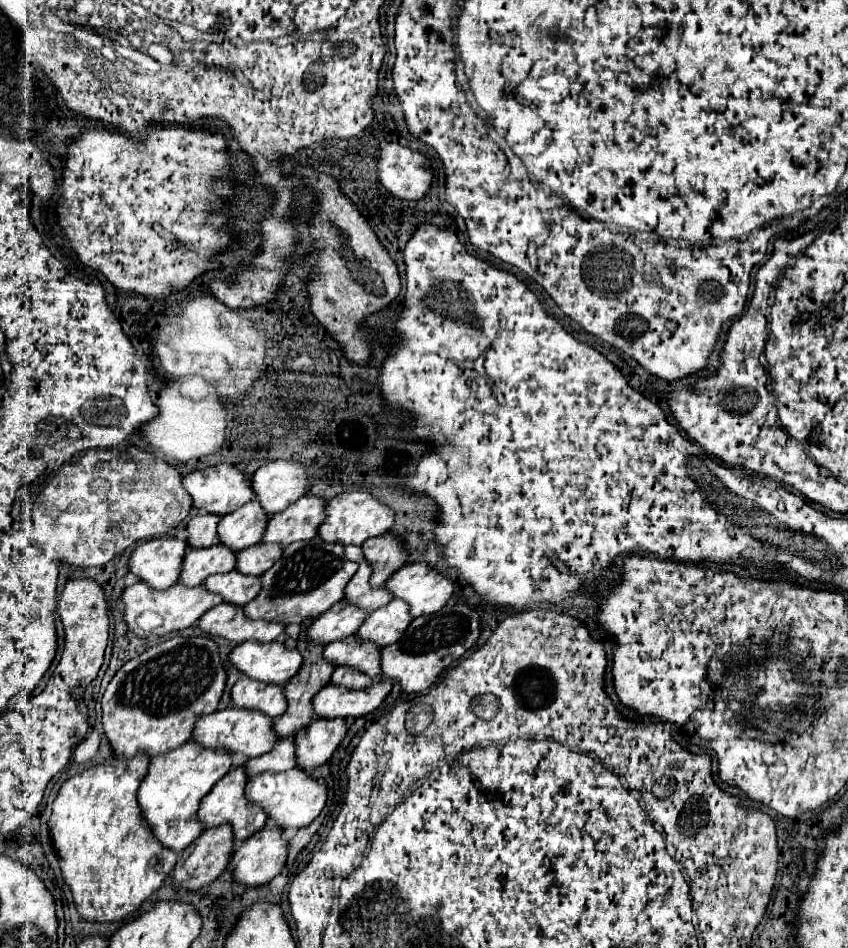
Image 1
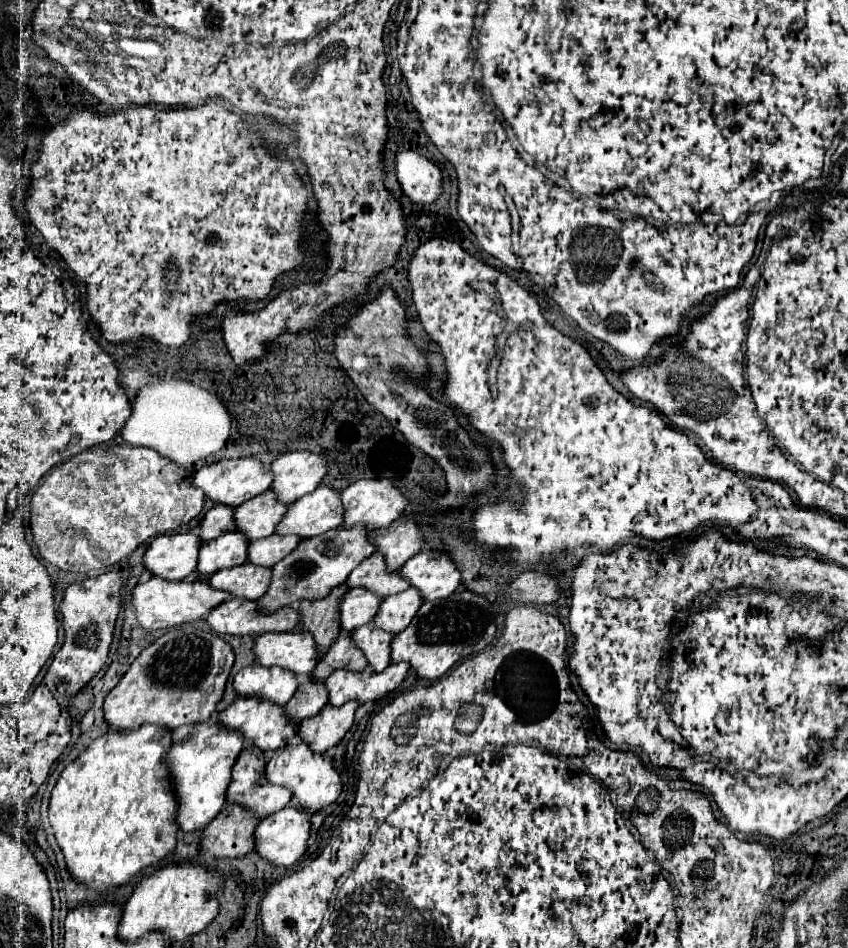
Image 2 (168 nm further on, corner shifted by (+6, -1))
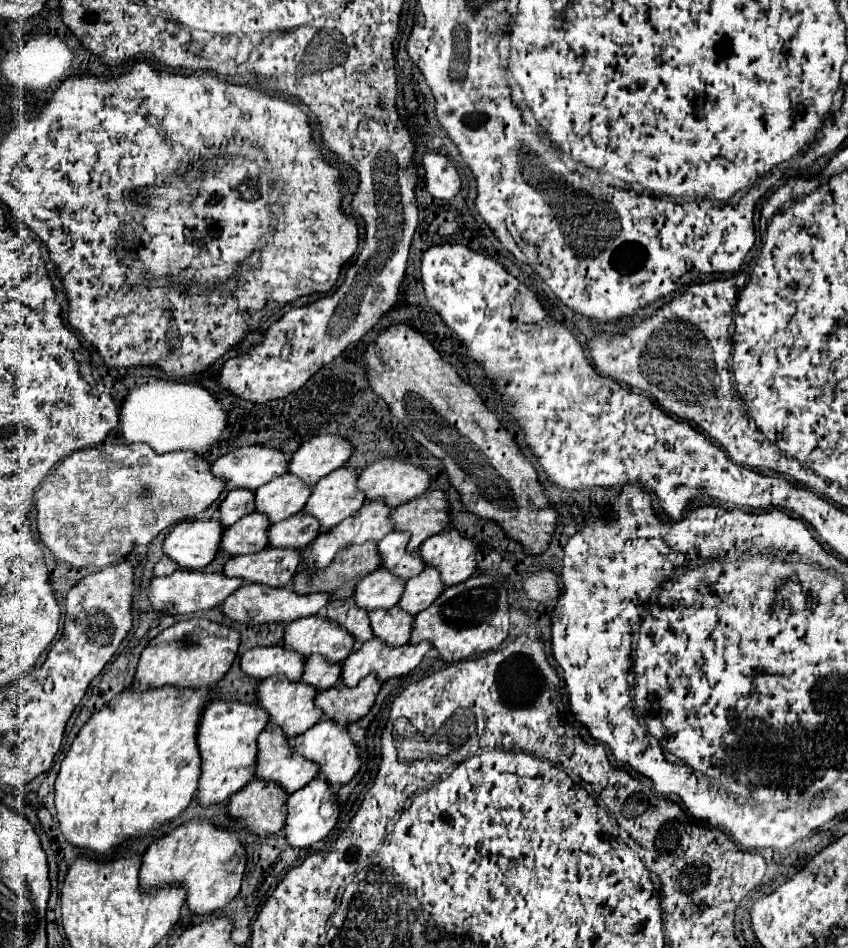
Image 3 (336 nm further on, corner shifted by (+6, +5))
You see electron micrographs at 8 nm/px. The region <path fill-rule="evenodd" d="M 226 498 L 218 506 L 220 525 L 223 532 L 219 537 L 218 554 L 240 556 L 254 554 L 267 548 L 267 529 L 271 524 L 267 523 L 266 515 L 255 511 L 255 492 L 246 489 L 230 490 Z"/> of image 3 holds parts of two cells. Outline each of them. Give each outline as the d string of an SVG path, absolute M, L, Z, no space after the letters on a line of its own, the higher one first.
M246 489L230 490L218 506L220 525L230 527L243 516L255 511L255 492Z
M251 512L235 522L234 525L223 528L219 537L218 554L240 556L254 554L267 548L267 523L266 515L261 512Z

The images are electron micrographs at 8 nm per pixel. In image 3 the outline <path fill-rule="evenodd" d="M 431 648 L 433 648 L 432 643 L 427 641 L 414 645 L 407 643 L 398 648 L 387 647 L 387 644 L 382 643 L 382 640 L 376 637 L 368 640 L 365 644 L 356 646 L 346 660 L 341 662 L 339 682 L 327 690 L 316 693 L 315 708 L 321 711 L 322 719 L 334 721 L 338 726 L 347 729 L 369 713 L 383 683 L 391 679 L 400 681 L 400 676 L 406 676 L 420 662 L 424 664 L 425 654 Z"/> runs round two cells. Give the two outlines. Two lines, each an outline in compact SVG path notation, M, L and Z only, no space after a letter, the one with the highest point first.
M372 638L365 644L356 646L346 658L341 662L341 675L339 681L342 681L347 688L355 688L368 675L375 675L379 682L385 683L391 679L401 680L400 676L406 676L410 670L414 670L420 662L424 664L425 654L433 648L432 643L422 642L419 644L404 644L402 647L387 647L379 638Z
M375 675L366 676L360 680L355 688L347 688L342 681L336 682L331 688L316 693L316 697L314 697L315 708L321 711L322 719L334 721L338 726L347 729L351 724L361 720L362 717L369 713L369 710L375 704L382 685L383 683L379 682Z

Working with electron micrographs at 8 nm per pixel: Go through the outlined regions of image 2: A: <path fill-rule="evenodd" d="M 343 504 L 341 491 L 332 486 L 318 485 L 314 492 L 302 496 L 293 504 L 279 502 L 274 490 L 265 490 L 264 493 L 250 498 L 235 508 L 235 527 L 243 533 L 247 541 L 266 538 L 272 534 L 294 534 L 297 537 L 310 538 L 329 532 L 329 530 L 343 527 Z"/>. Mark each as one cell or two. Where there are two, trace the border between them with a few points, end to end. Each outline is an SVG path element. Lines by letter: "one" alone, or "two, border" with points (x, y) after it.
A: two, border (289, 504), (286, 513), (275, 527), (275, 532)

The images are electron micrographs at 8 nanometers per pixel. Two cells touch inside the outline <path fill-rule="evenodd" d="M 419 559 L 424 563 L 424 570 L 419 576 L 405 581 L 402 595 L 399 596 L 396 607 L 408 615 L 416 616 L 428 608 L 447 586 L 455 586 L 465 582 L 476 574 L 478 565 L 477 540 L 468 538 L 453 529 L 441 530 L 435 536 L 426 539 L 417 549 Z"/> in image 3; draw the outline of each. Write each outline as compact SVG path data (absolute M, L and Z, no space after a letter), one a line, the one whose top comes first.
M441 530L426 539L417 552L425 567L439 573L444 587L461 584L476 574L477 540L457 530Z
M424 567L419 576L405 581L396 607L415 617L428 608L444 589L439 573L434 568Z

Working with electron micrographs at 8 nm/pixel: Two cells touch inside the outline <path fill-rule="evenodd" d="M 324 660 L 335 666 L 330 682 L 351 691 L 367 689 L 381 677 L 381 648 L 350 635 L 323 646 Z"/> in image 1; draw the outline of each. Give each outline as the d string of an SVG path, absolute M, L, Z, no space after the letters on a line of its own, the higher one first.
M356 635L323 646L322 655L324 660L335 667L357 669L373 681L381 677L381 648L373 643L357 640Z
M335 667L330 677L330 682L334 685L339 685L351 691L360 691L367 689L373 684L371 677L366 676L365 673L351 669L350 667Z

